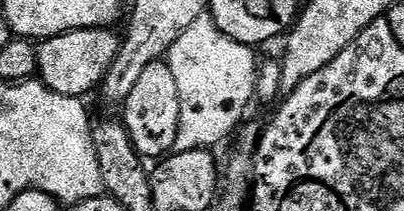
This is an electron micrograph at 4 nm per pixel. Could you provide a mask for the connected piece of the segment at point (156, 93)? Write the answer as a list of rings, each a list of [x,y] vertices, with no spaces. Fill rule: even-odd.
[[[159,60],[144,68],[121,114],[128,136],[143,159],[161,160],[174,150],[180,128],[180,88],[176,88],[176,76],[172,76],[169,61]]]

